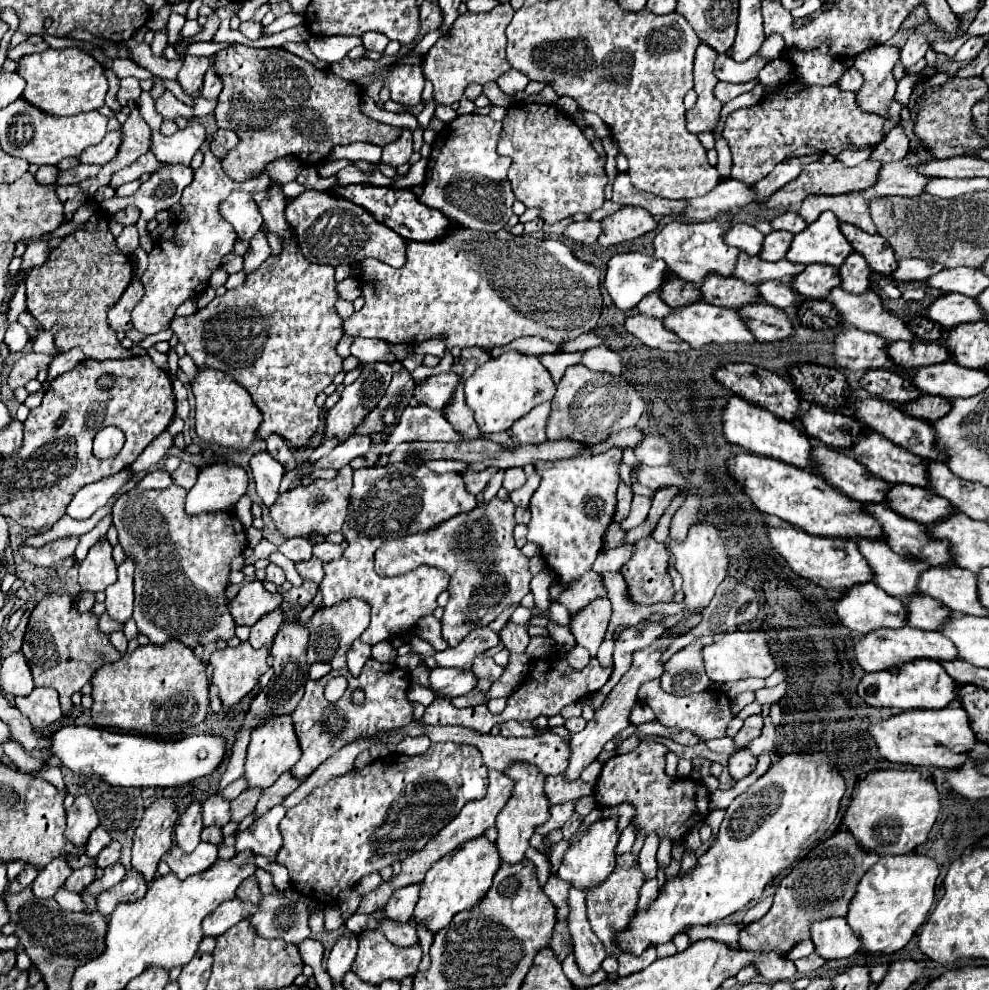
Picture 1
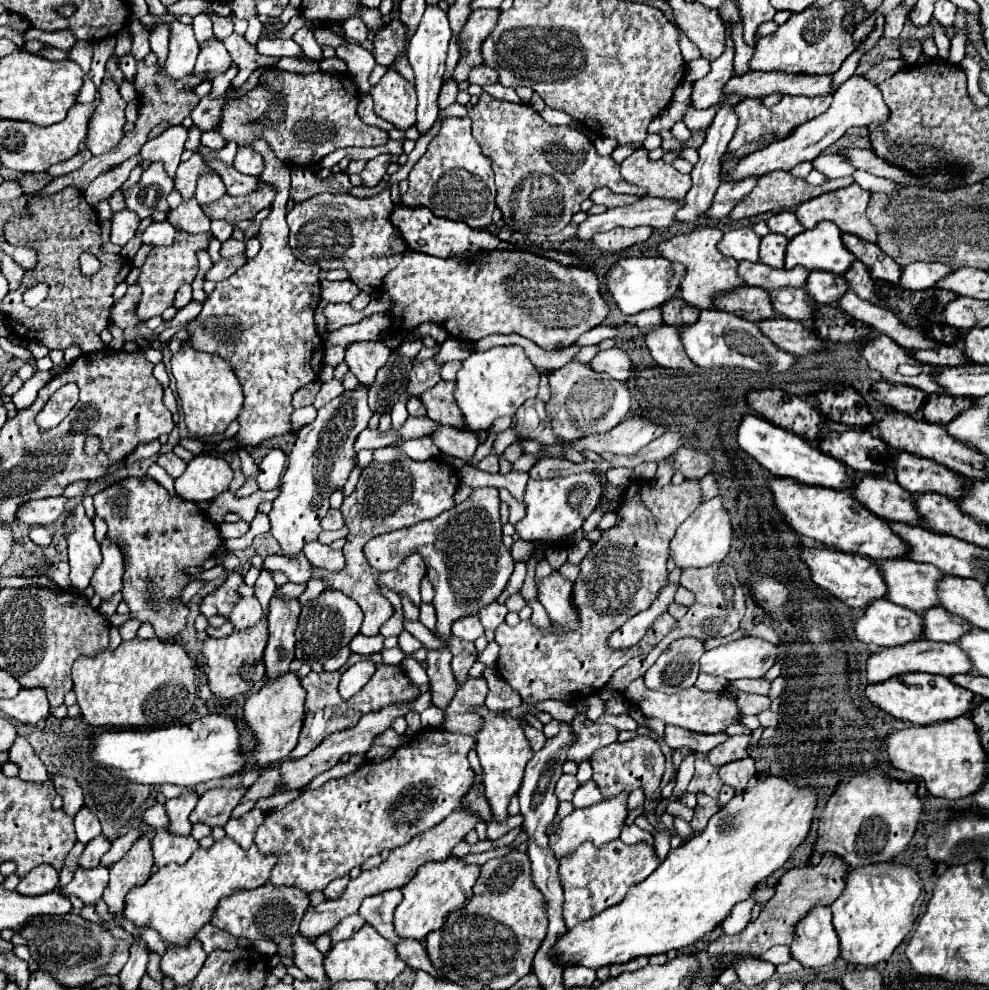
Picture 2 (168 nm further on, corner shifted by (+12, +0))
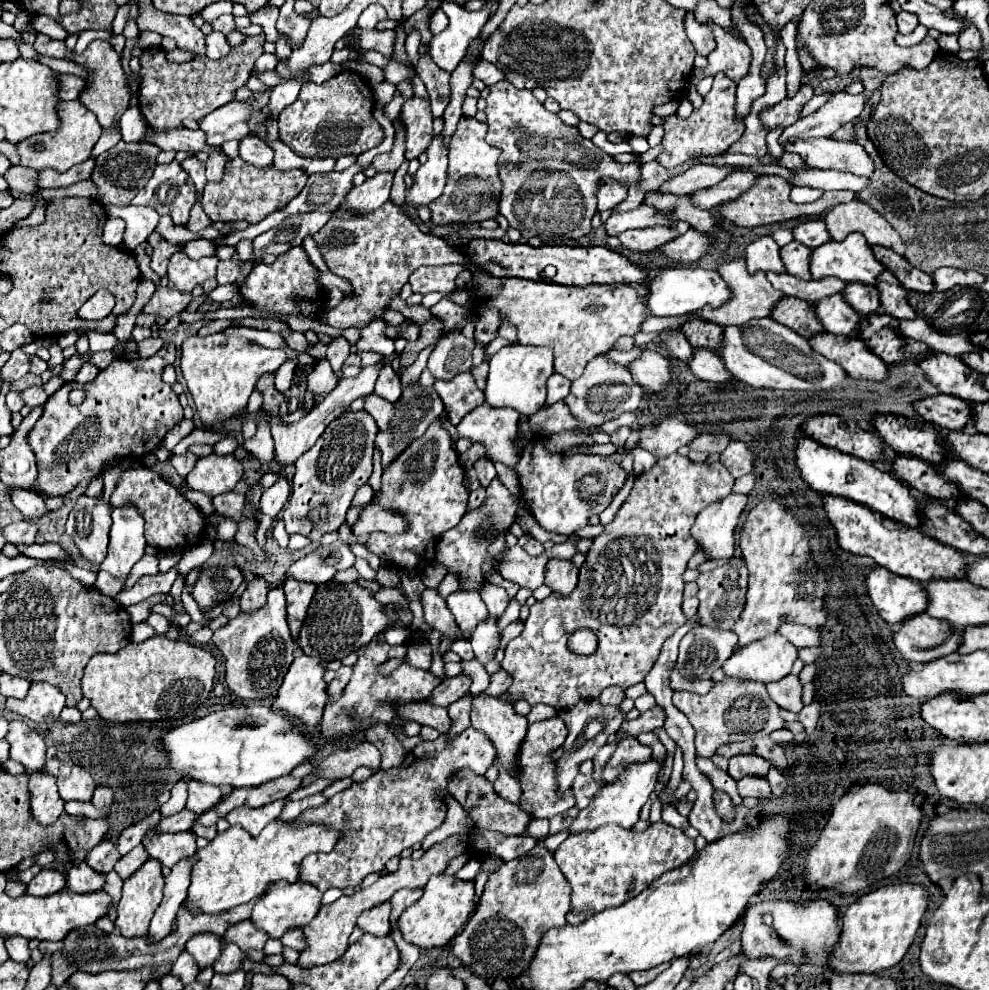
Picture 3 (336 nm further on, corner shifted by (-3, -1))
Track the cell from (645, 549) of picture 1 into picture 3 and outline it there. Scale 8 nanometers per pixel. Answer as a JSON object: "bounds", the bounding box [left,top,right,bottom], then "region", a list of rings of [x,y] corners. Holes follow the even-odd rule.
{"bounds":[502,453,734,711],"region":[[[678,453],[656,457],[656,465],[650,471],[636,475],[634,487],[614,515],[612,523],[592,539],[586,561],[580,567],[576,591],[564,597],[550,593],[546,599],[536,601],[530,607],[530,617],[524,621],[522,635],[508,643],[502,667],[514,677],[514,683],[506,693],[502,693],[502,699],[506,701],[506,697],[510,697],[510,703],[524,699],[530,705],[544,703],[556,707],[558,711],[566,711],[580,699],[598,697],[606,687],[618,685],[628,689],[636,683],[642,683],[646,673],[652,669],[662,643],[686,623],[686,615],[682,613],[682,575],[686,571],[688,559],[700,549],[690,533],[692,523],[706,505],[730,495],[732,485],[734,479],[720,461],[692,463],[688,457]],[[578,627],[590,627],[600,639],[598,651],[590,657],[580,657],[568,651],[568,637]]]}

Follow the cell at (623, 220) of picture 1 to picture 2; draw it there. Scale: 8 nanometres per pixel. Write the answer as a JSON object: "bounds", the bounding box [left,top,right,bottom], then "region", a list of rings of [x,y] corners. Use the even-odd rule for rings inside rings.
{"bounds":[593,226,651,252],"region":[[[637,226],[637,228],[613,228],[609,232],[603,234],[595,234],[593,236],[593,244],[601,250],[609,250],[609,252],[617,252],[623,250],[627,246],[645,242],[651,234],[649,226]]]}

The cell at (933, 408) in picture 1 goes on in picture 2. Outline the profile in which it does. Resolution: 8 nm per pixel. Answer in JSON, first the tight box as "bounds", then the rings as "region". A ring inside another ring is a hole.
{"bounds":[919,394,971,424],"region":[[[929,394],[925,398],[925,406],[921,406],[921,410],[919,410],[919,416],[927,422],[947,424],[961,410],[965,410],[969,406],[971,406],[969,398],[955,398],[949,394]]]}

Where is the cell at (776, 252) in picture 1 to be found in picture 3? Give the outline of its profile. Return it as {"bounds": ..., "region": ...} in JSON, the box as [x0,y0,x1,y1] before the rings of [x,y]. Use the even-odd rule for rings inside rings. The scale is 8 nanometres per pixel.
{"bounds":[780,241,812,279],"region":[[[792,241],[788,243],[786,247],[780,249],[780,255],[782,255],[782,261],[786,265],[786,271],[798,279],[812,279],[810,275],[810,269],[808,269],[808,263],[810,263],[810,255],[812,255],[812,249],[804,247],[802,243],[798,241]]]}

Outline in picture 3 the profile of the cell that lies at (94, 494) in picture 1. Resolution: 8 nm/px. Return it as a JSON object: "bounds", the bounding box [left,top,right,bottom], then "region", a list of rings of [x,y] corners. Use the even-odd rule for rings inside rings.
{"bounds":[10,489,46,519],"region":[[[12,489],[10,491],[12,503],[14,507],[26,517],[26,519],[40,519],[46,515],[46,505],[44,499],[34,493],[34,491],[26,491],[26,489]]]}

